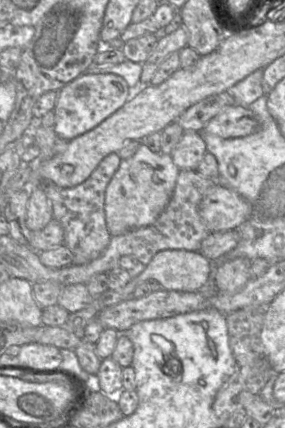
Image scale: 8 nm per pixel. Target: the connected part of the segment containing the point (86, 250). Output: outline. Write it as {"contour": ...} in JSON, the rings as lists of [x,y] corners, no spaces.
{"contour":[[[117,153],[109,154],[99,163],[89,178],[73,188],[61,188],[53,183],[42,184],[51,204],[53,219],[63,228],[63,245],[71,251],[74,265],[86,264],[98,258],[110,243],[112,236],[105,219],[105,193],[121,160]]]}

